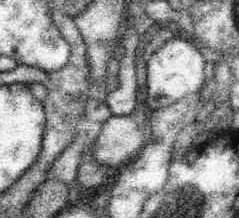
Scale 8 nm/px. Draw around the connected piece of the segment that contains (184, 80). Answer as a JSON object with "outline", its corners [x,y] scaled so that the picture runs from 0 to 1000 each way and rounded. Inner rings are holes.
{"outline":[[[736,161],[690,179],[649,229],[632,234],[632,261],[615,280],[615,413],[619,440],[607,468],[611,491],[636,505],[720,482],[736,463],[762,459],[787,427],[837,422],[862,344],[854,298],[862,275],[837,225],[791,197],[791,179],[770,161]]]}

